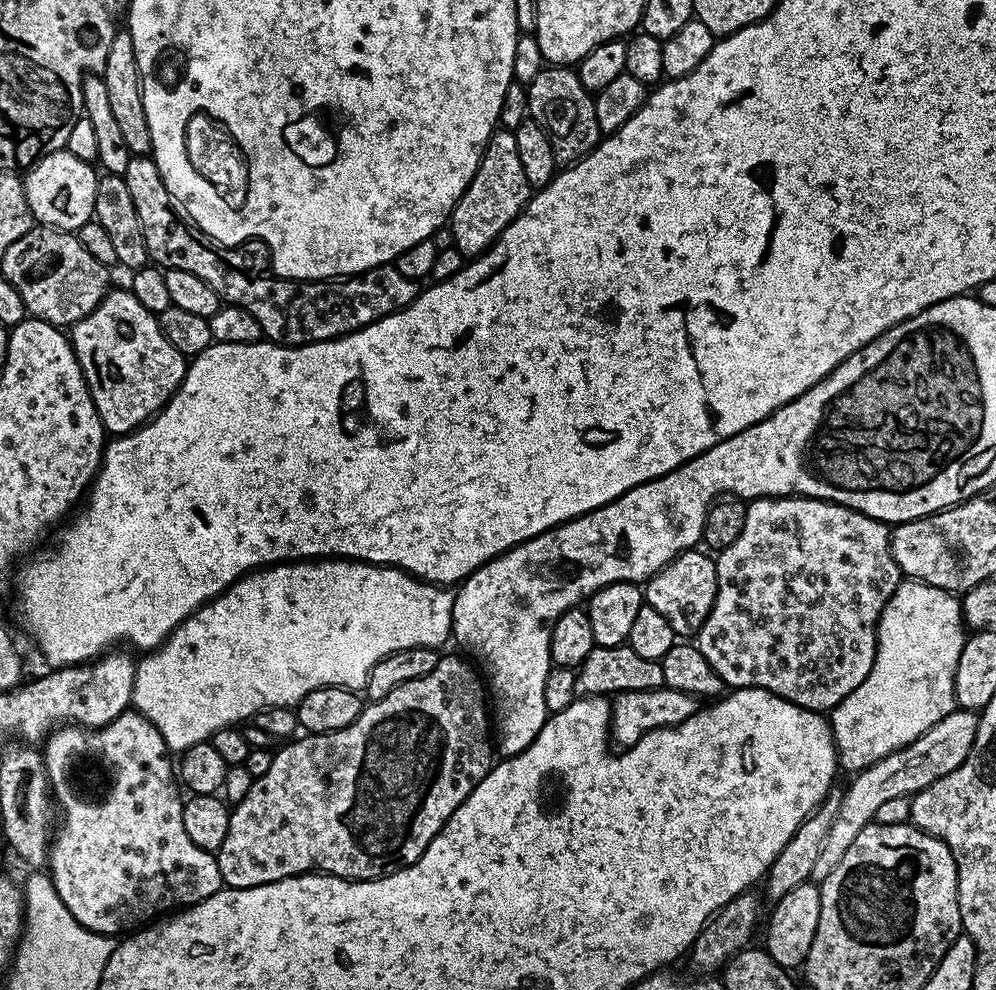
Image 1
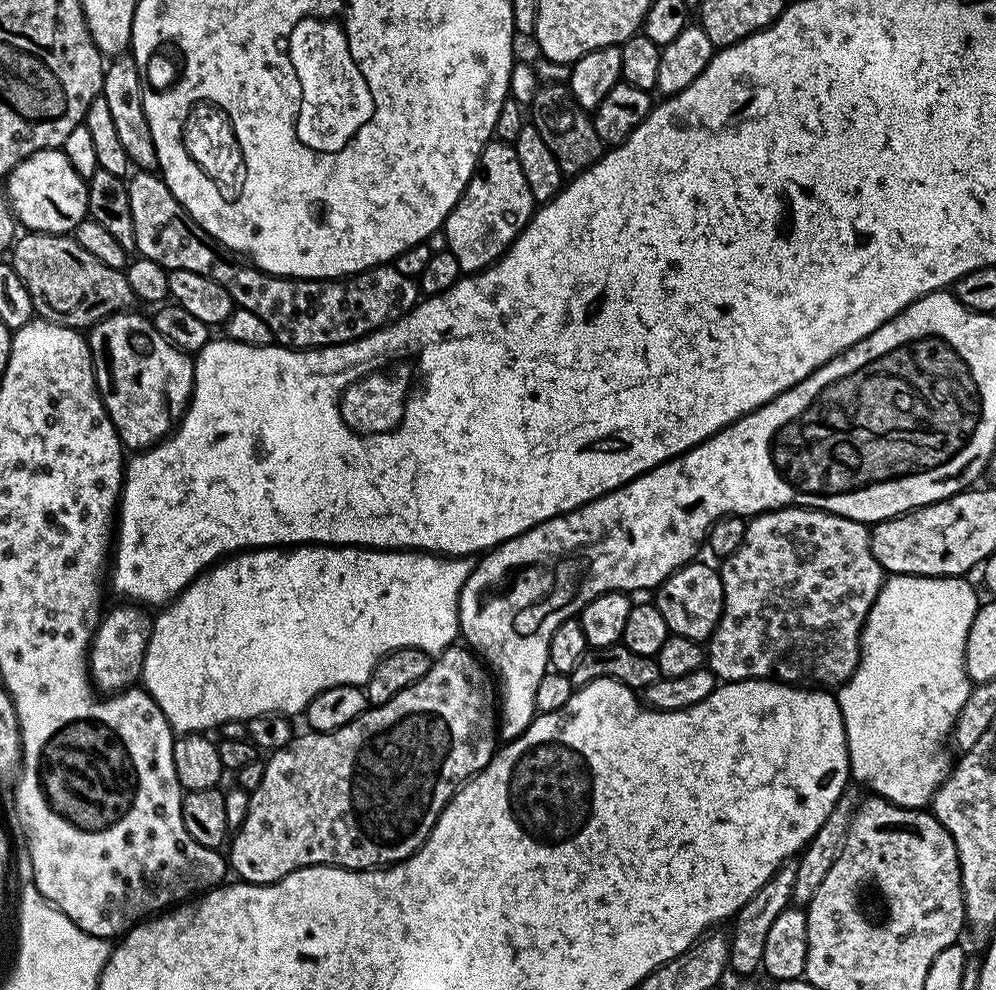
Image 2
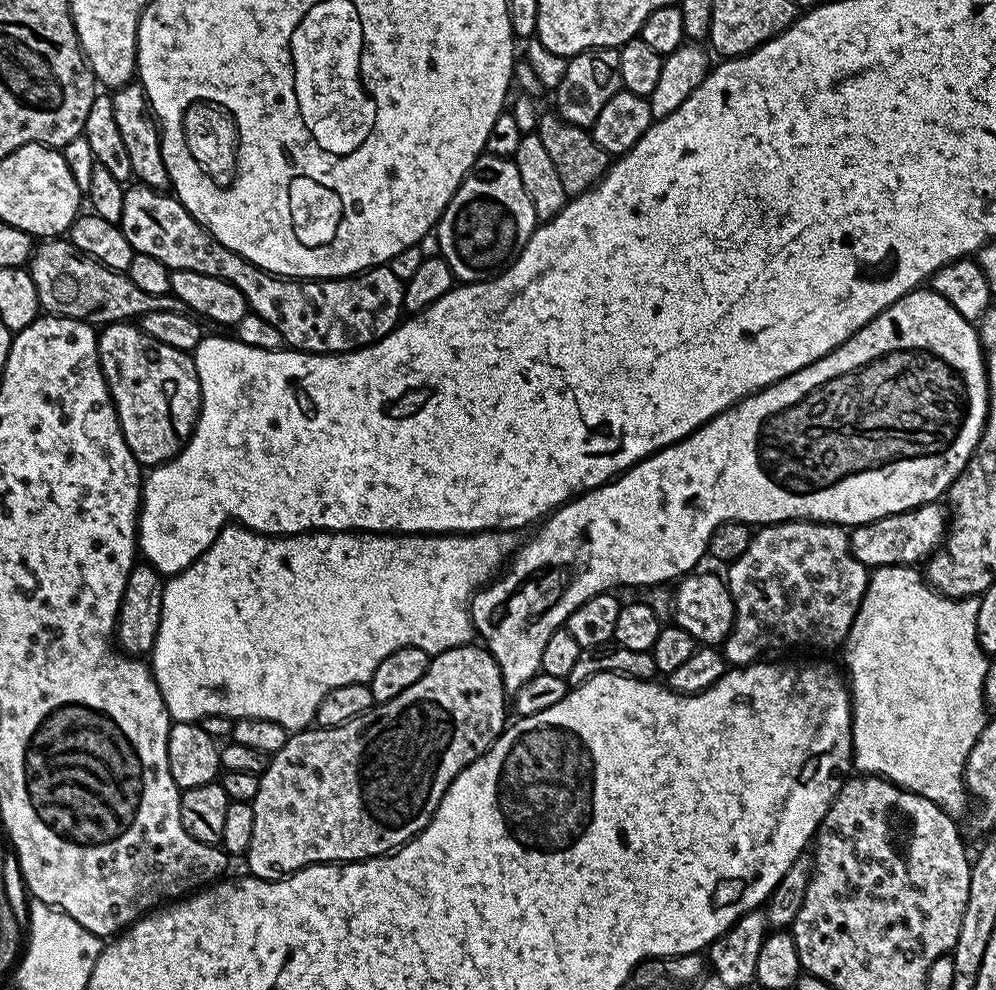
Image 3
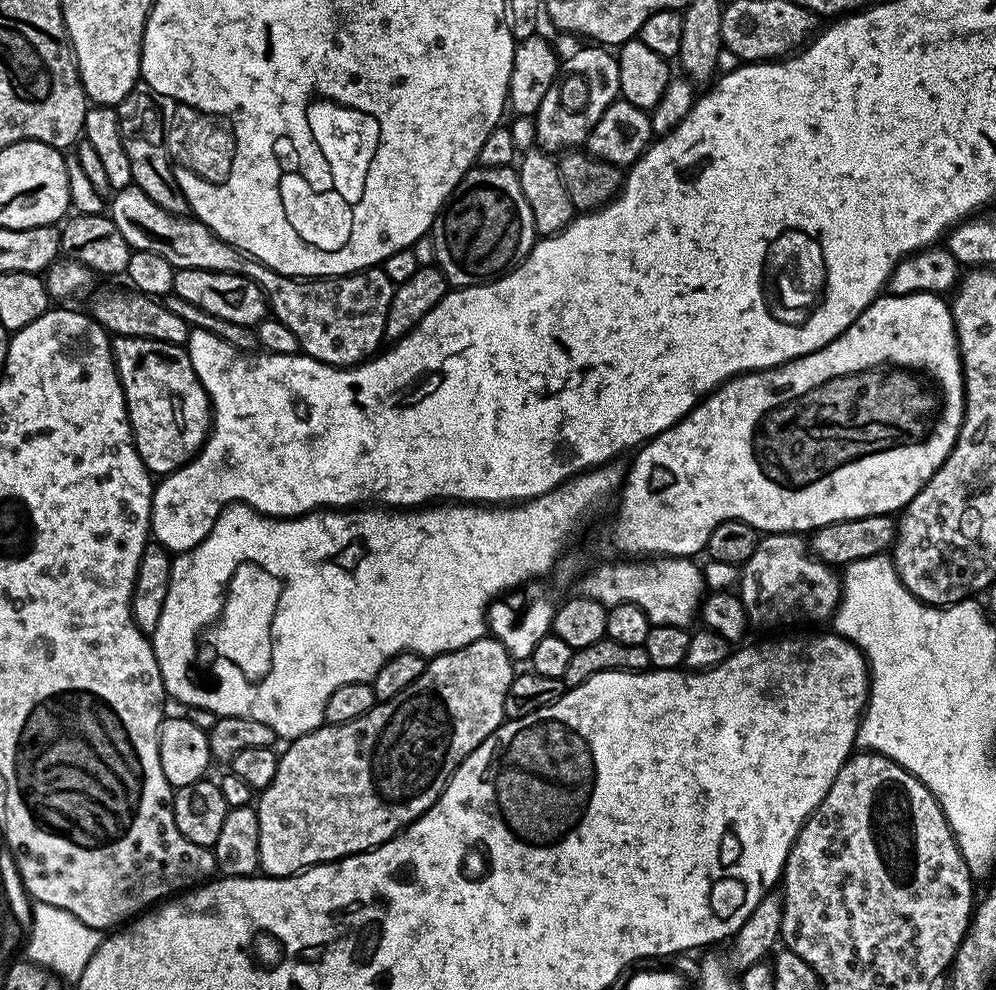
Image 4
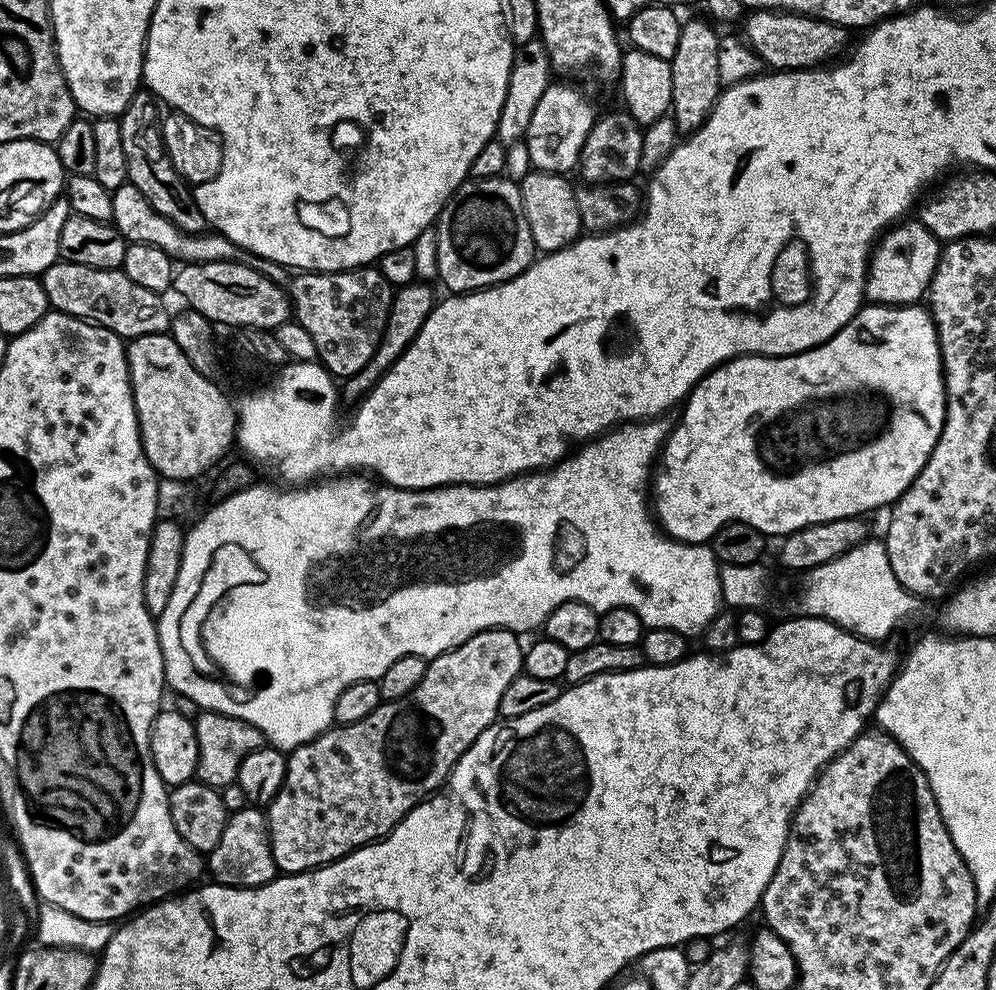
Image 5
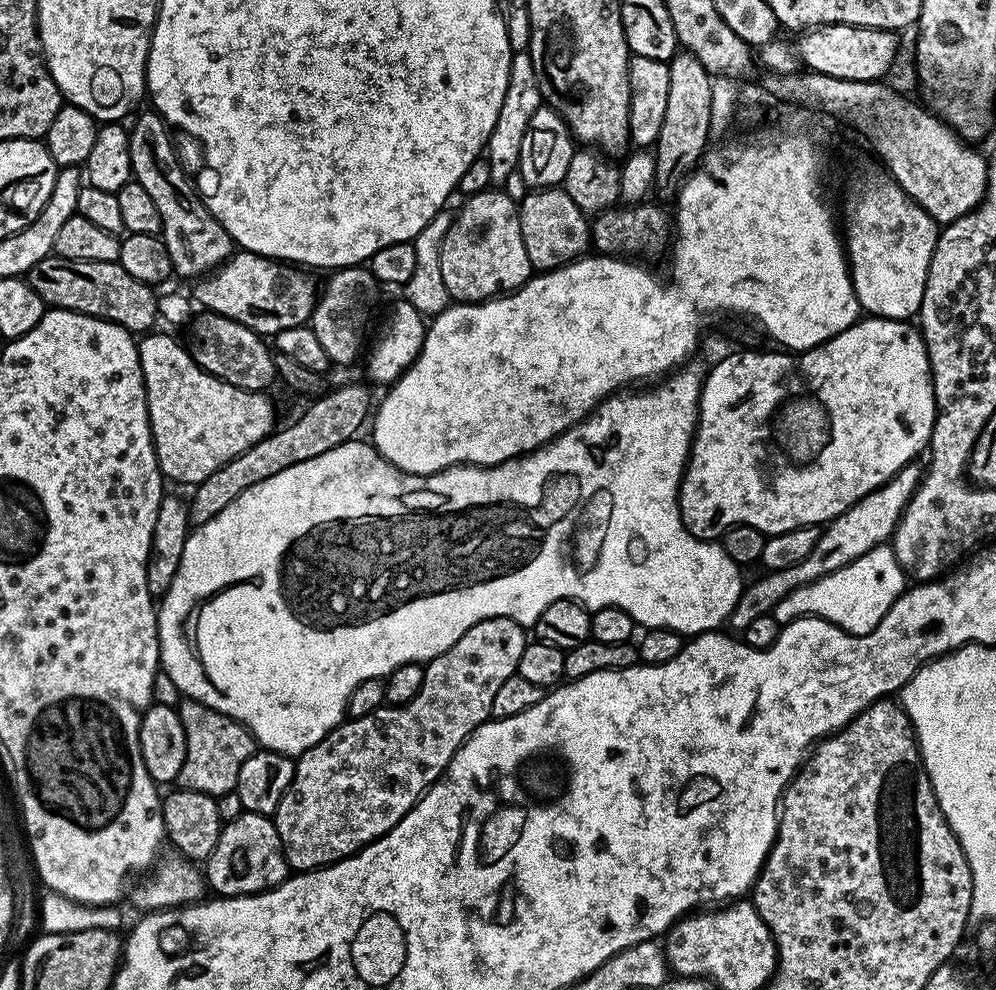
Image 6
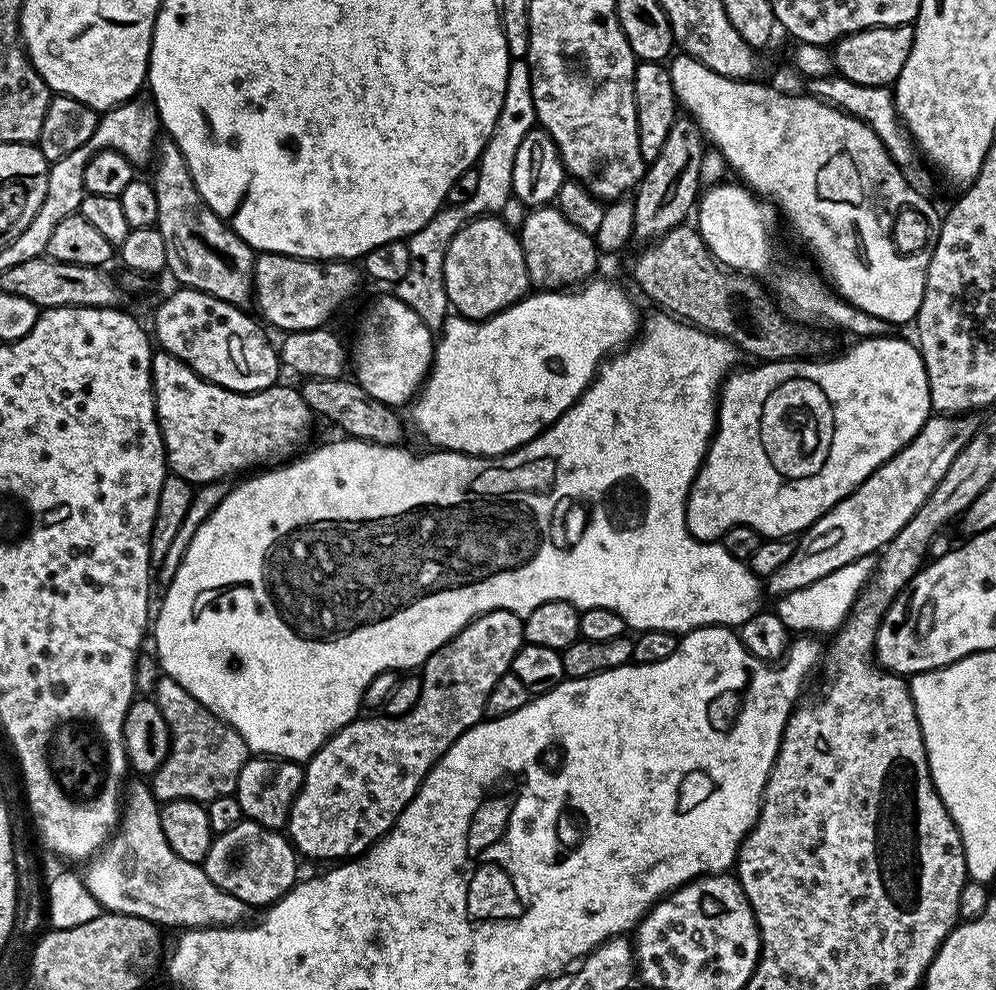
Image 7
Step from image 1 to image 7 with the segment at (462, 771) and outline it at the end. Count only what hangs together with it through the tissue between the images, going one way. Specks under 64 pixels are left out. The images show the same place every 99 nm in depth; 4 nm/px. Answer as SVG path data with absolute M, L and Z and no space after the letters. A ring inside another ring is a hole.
M501 608L482 614L470 621L453 640L430 654L422 666L420 697L415 708L404 716L368 714L329 736L303 765L304 781L288 815L286 835L297 853L312 860L344 862L364 855L381 836L386 836L442 754L450 750L462 733L485 719L486 698L490 698L494 682L510 671L514 654L518 654L525 642L521 617Z

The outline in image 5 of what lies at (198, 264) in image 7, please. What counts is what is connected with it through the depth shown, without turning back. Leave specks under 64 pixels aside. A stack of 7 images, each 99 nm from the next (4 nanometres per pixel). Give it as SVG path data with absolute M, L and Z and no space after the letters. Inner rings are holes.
M138 90L132 95L132 101L126 105L118 119L122 130L122 147L126 150L126 162L128 163L128 183L133 184L162 214L162 218L170 218L174 226L178 226L183 232L199 234L205 231L206 221L202 210L198 210L193 189L174 170L174 166L168 157L168 151L164 148L164 129L162 127L162 111L153 92Z

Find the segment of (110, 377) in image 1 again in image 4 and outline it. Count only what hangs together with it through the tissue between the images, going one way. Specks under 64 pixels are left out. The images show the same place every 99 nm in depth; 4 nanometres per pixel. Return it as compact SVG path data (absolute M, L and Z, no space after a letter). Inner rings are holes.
M117 336L112 340L112 359L116 362L116 372L128 407L132 440L144 465L153 474L167 474L187 464L208 439L212 426L212 405L198 374L194 374L194 366L190 366L187 351L181 345L167 344L165 340Z

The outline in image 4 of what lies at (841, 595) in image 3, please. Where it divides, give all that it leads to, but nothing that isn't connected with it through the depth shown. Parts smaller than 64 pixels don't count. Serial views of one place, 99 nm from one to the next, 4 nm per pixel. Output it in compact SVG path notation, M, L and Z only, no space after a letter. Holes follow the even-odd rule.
M773 532L758 542L758 550L738 572L738 595L749 625L760 628L788 628L791 624L820 624L831 621L840 604L842 580L837 569L817 560L803 535Z

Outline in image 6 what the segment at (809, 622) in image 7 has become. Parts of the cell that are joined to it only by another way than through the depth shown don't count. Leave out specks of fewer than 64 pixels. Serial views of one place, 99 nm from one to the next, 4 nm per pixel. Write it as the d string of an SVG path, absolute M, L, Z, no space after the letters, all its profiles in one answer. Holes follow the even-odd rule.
M891 543L879 544L846 566L811 580L809 584L799 584L778 602L774 615L782 626L792 620L799 620L801 616L820 616L843 632L871 630L878 626L892 603L906 591L904 580L906 574L892 553Z

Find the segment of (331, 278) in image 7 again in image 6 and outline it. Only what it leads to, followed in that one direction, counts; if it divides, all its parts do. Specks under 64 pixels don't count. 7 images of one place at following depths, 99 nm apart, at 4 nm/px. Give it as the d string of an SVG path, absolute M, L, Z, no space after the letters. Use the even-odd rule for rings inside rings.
M236 250L215 270L199 277L193 283L196 285L190 296L201 309L242 322L242 326L254 330L259 336L275 338L282 330L305 326L311 321L318 284L307 274L291 263L259 256L256 252Z

